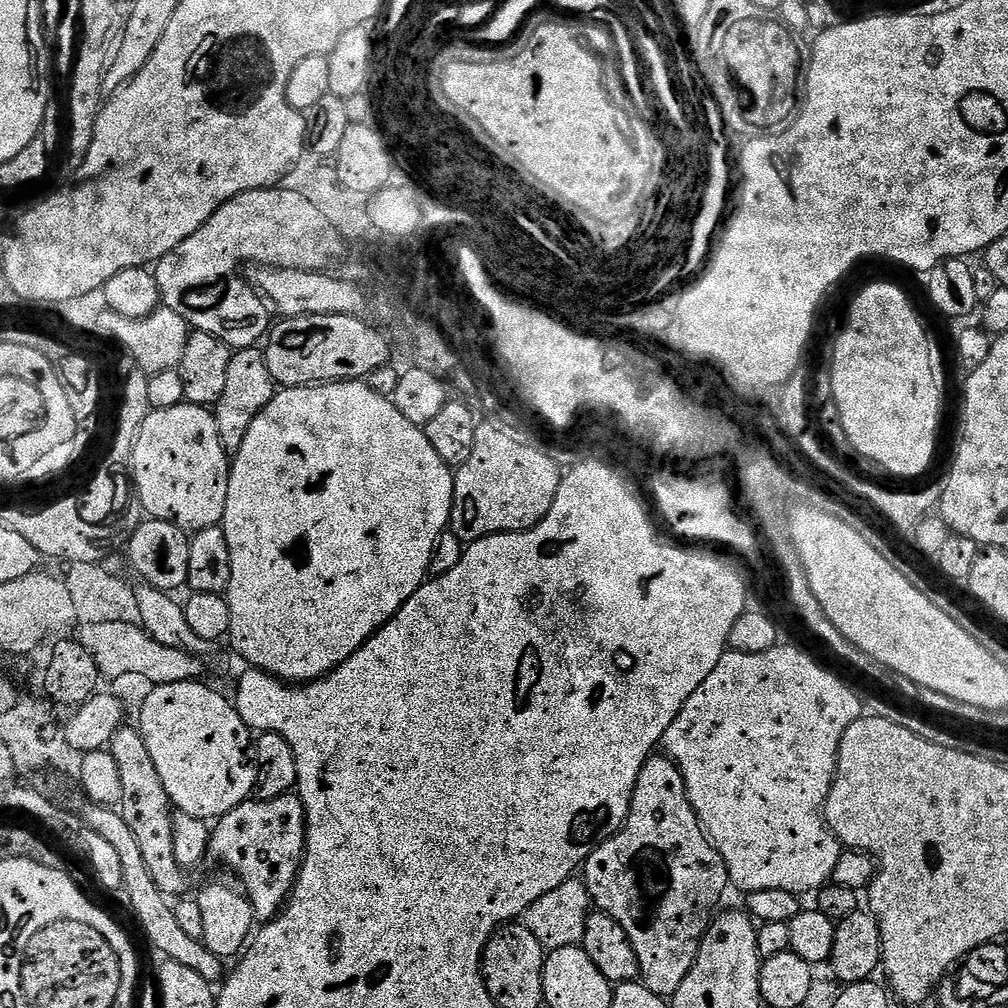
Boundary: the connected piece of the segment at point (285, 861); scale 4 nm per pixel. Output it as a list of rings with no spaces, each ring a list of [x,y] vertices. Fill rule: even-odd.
[[[299,795],[270,800],[247,800],[221,816],[212,831],[211,857],[224,862],[242,878],[242,891],[252,903],[255,919],[273,920],[296,885],[296,875],[304,861],[306,814]]]

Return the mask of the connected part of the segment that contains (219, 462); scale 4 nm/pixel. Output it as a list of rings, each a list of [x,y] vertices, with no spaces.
[[[187,402],[170,406],[170,410],[151,411],[137,432],[130,459],[132,480],[136,483],[141,506],[148,511],[145,513],[153,520],[165,520],[189,534],[217,527],[223,521],[229,467],[230,453],[222,446],[222,438],[218,438],[215,415],[207,407]]]

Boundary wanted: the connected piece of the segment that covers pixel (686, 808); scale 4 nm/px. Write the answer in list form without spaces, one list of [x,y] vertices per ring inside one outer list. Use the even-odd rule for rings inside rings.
[[[653,754],[644,763],[632,791],[630,814],[626,818],[626,822],[622,825],[620,831],[608,837],[607,840],[600,841],[599,844],[593,847],[592,852],[582,865],[582,879],[588,888],[589,901],[599,911],[605,912],[610,918],[614,918],[614,922],[618,922],[618,926],[622,926],[622,930],[626,930],[626,938],[630,938],[630,946],[634,946],[634,954],[638,958],[639,983],[645,984],[654,994],[671,998],[678,990],[678,986],[682,986],[686,974],[690,974],[690,970],[696,961],[702,938],[706,934],[708,925],[714,919],[714,913],[721,907],[719,904],[720,899],[724,896],[724,891],[729,891],[730,881],[728,879],[728,867],[722,858],[722,854],[712,845],[712,841],[708,839],[708,833],[705,832],[703,824],[700,823],[700,819],[696,816],[696,811],[690,806],[690,798],[686,794],[686,786],[680,773],[680,766],[669,760],[667,755]]]

